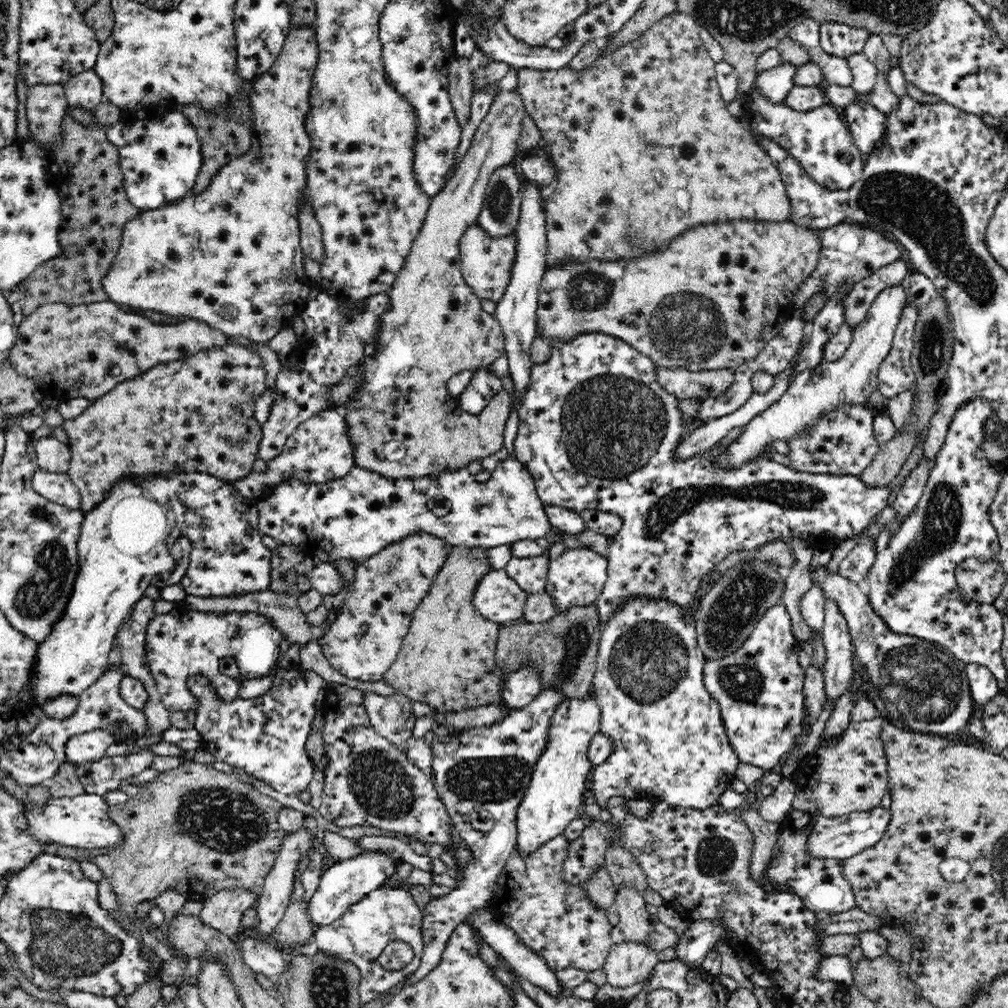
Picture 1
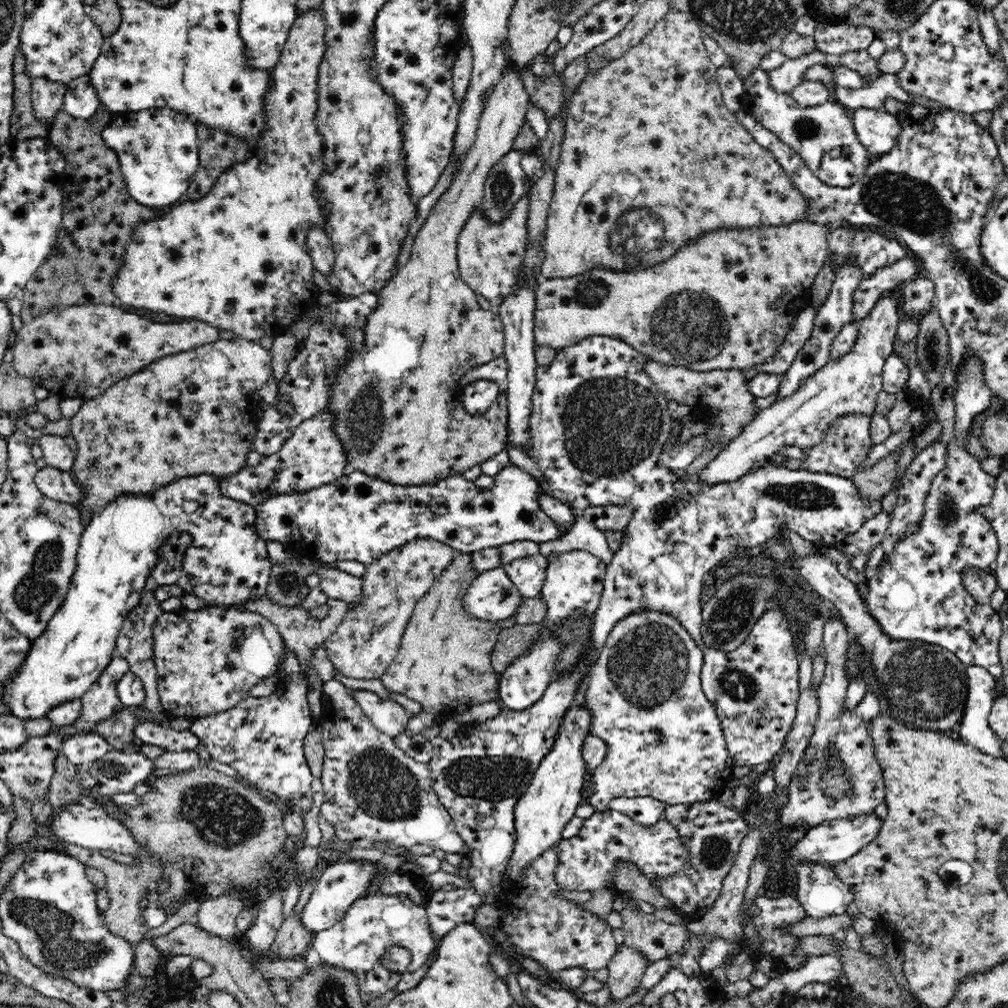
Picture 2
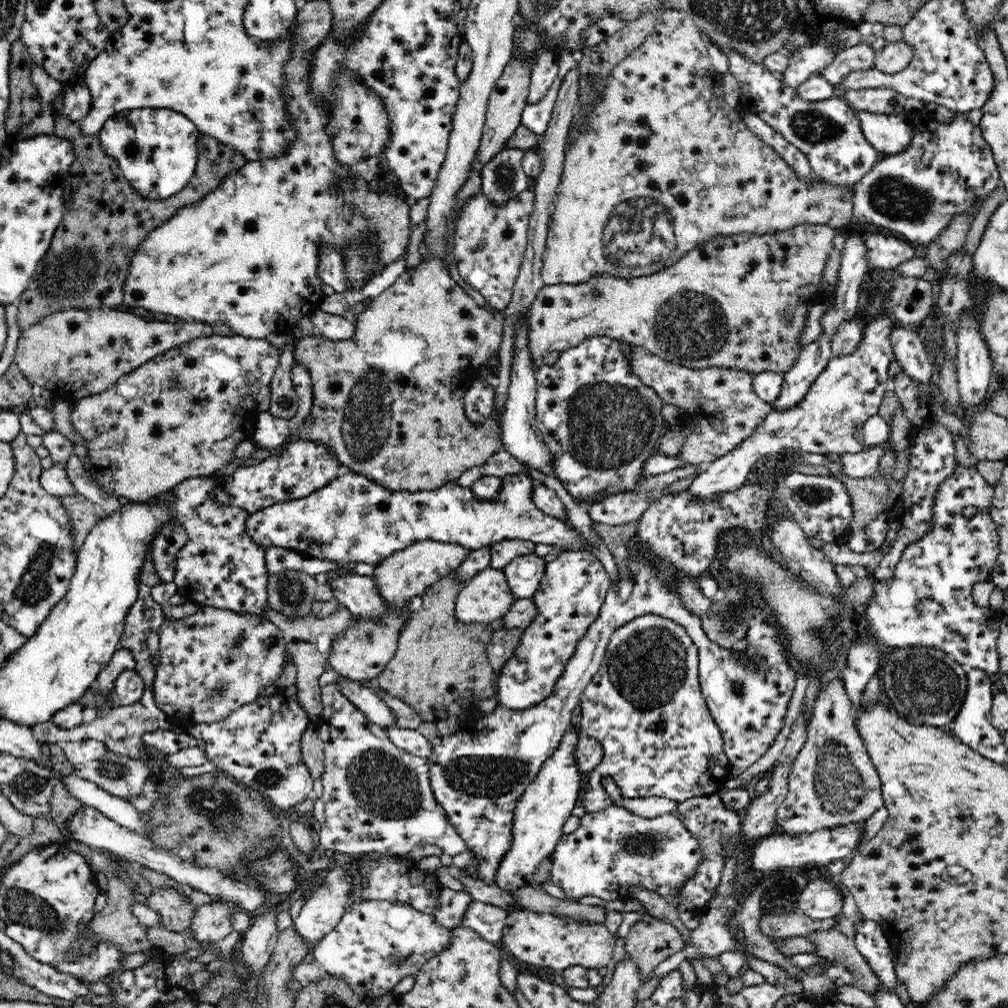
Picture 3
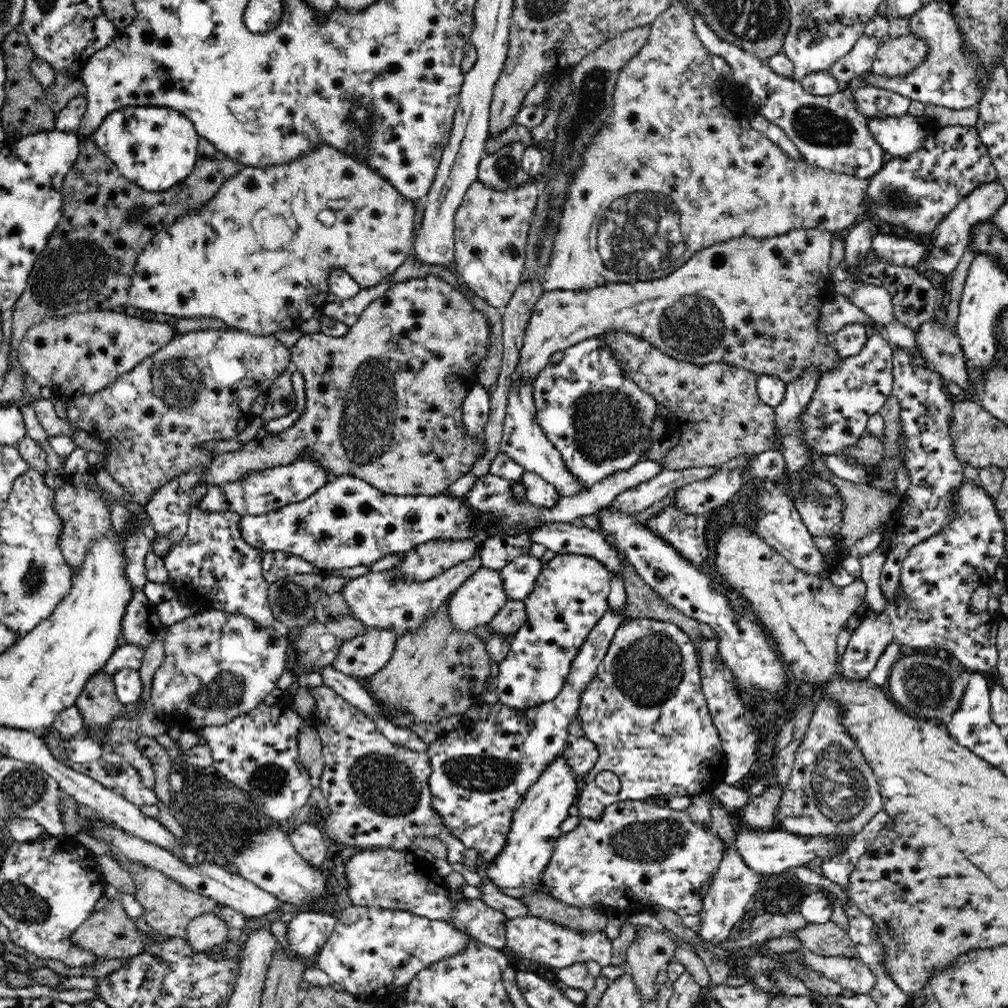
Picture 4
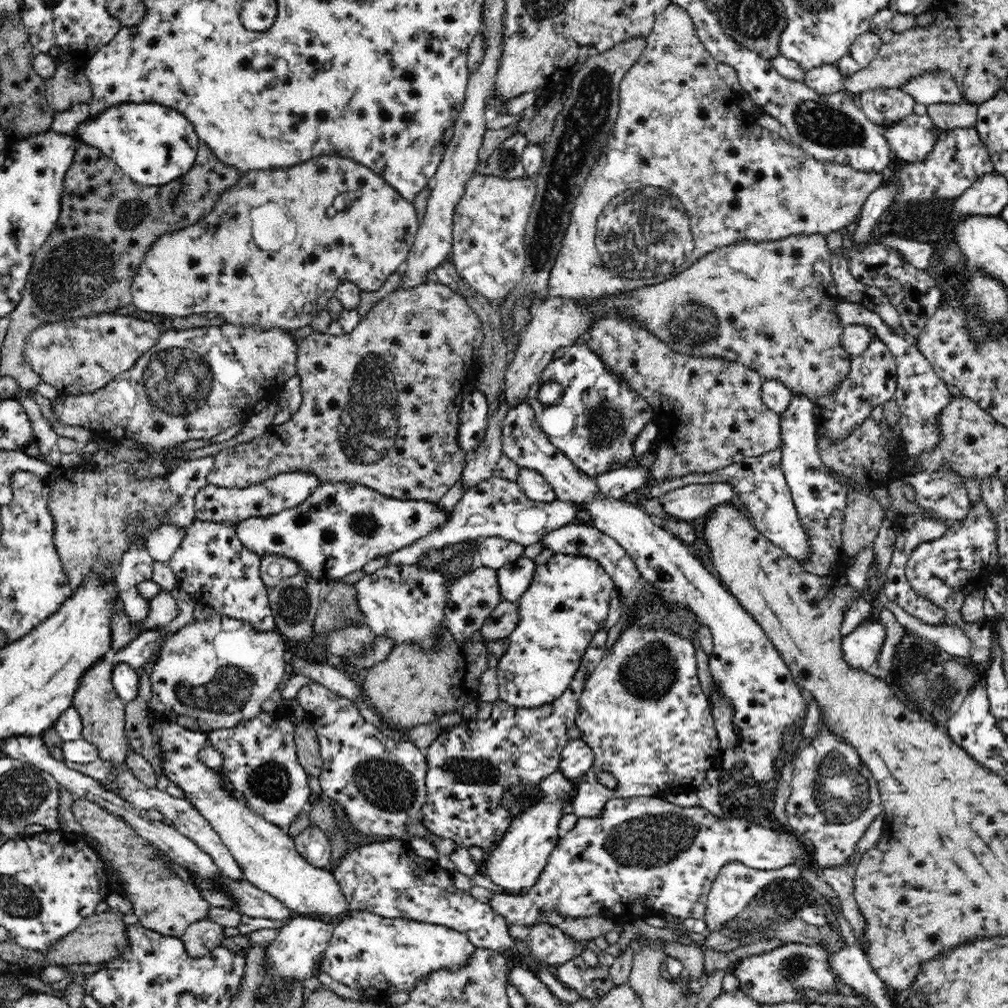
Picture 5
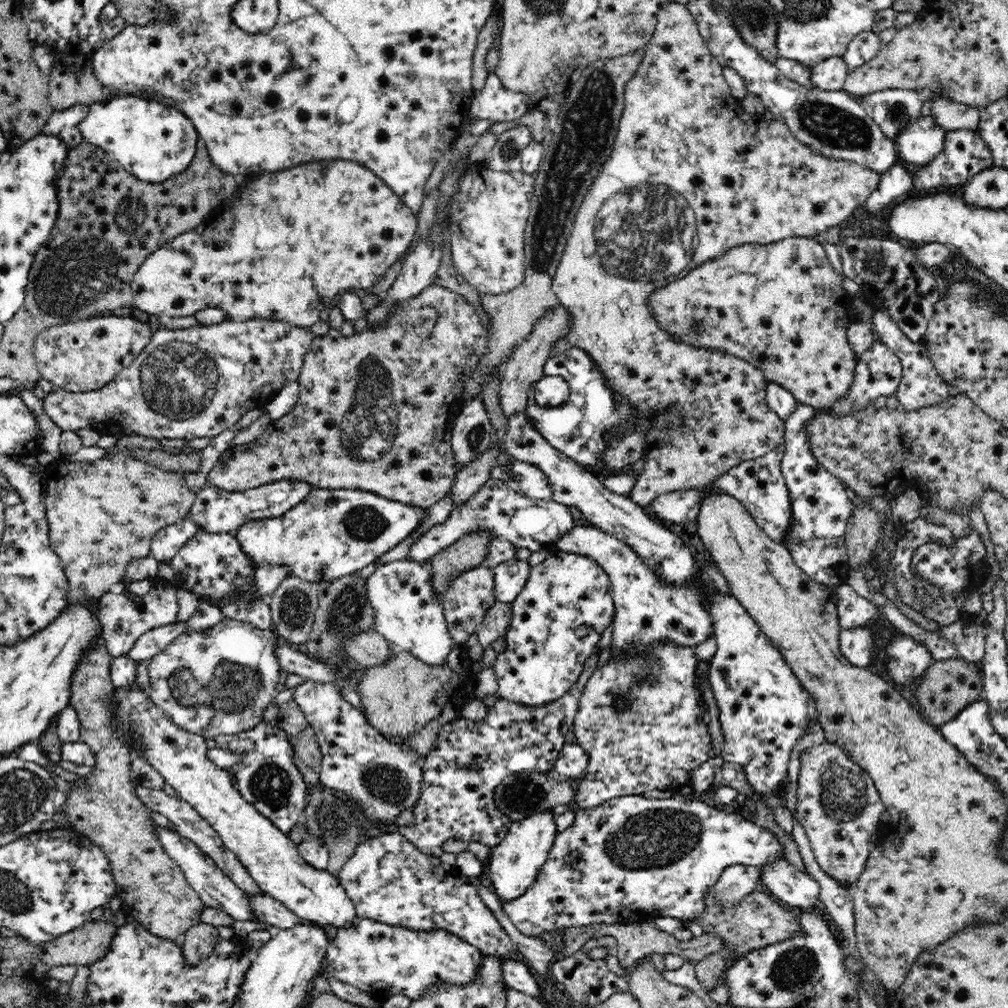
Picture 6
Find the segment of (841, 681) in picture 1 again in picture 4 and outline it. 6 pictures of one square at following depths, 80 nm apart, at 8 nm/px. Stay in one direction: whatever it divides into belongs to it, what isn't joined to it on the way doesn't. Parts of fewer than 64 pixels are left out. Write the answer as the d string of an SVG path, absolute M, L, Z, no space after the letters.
M832 697L821 698L816 704L810 726L806 729L805 738L795 752L795 763L790 781L777 808L779 824L784 830L798 836L830 835L840 837L846 846L870 822L875 814L883 809L883 798L879 790L873 767L866 762L865 755L857 746L856 739L849 734L843 717L845 710L840 701Z

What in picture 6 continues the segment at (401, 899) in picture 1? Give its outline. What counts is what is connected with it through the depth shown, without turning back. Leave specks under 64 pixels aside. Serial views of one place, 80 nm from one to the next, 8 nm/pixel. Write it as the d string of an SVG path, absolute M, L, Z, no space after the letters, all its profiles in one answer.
M357 917L350 926L333 933L322 972L381 1001L394 994L404 994L412 1001L438 979L469 983L482 956L476 946L448 931L416 930Z

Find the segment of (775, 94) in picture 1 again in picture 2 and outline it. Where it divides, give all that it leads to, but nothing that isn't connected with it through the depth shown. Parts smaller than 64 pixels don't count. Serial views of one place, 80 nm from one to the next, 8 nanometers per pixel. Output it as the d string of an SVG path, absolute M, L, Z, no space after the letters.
M818 48L812 49L808 54L786 59L780 68L768 71L767 80L770 81L770 88L774 89L774 92L790 93L795 86L804 81L804 74L810 66L814 64L827 66L831 61L833 61L832 56Z

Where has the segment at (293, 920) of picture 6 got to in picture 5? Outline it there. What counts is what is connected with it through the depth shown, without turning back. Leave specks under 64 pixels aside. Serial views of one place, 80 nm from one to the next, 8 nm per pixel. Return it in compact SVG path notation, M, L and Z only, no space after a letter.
M220 874L215 879L215 888L222 889L230 897L233 908L242 915L287 921L294 917L294 913L283 902L247 880L232 879Z

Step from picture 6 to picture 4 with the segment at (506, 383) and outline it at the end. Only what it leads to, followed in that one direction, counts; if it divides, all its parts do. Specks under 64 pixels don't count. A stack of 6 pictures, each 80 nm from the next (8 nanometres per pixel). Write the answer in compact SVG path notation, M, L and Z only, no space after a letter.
M799 228L799 230L792 230L789 234L766 239L744 236L724 240L722 243L714 243L710 247L704 247L702 250L696 251L682 266L676 267L674 271L661 279L652 279L651 281L649 279L638 279L634 283L598 283L595 287L586 287L583 290L559 288L558 290L543 291L539 296L539 300L535 303L532 315L529 318L514 378L519 379L524 375L524 377L528 377L532 381L537 377L539 371L547 365L550 356L554 352L565 351L588 338L614 332L636 336L639 340L644 340L647 344L650 344L651 348L656 348L666 356L686 362L687 364L706 365L719 362L720 364L723 363L750 370L757 375L777 376L785 383L797 377L801 373L801 370L805 369L808 365L818 365L821 377L824 371L833 367L841 359L840 355L834 352L833 333L824 334L818 331L818 318L820 318L822 308L830 302L832 299L831 295L833 294L831 291L831 274L828 264L830 264L831 260L831 247L833 246L834 237L835 234L833 232L822 231L821 228Z

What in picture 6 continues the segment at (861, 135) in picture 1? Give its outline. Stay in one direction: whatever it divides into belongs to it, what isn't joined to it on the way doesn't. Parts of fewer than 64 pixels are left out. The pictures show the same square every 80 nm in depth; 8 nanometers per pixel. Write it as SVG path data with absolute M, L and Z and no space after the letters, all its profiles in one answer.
M922 115L912 120L894 138L900 163L922 165L931 162L931 159L942 150L945 134L946 131L936 124L932 115Z

